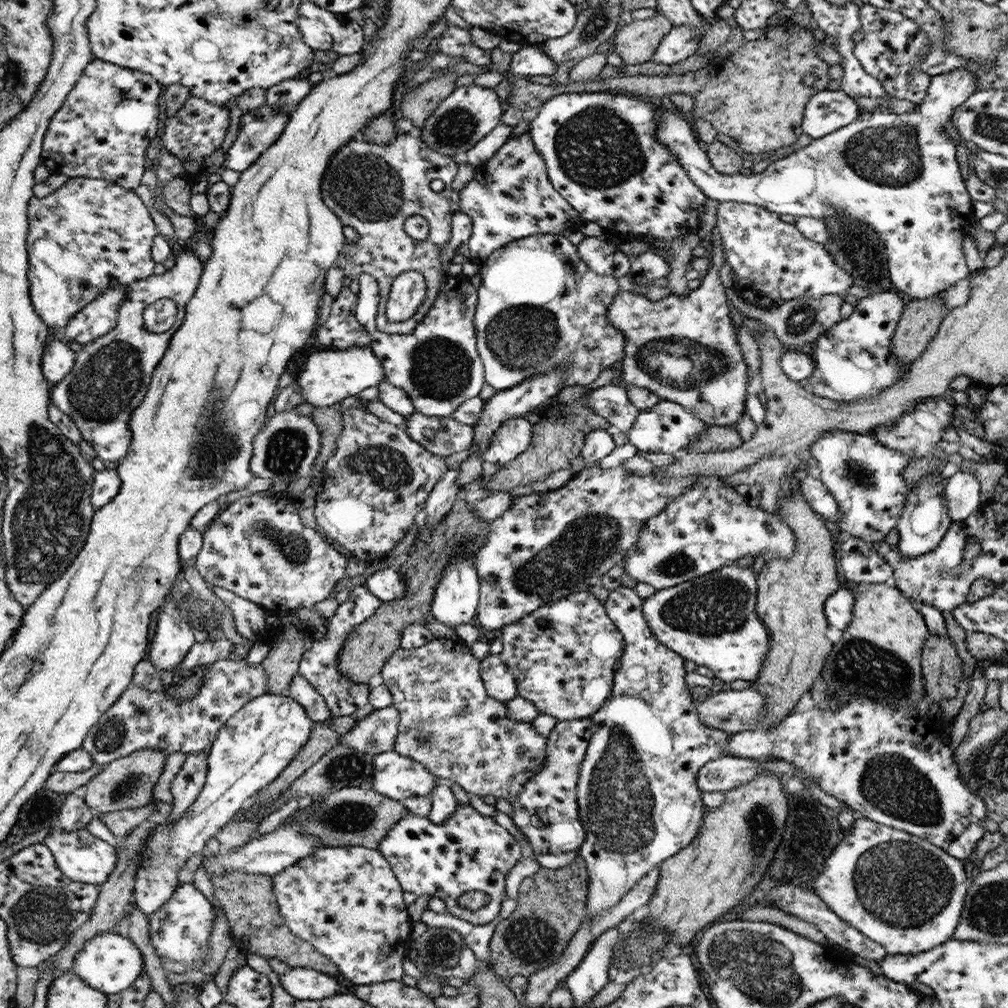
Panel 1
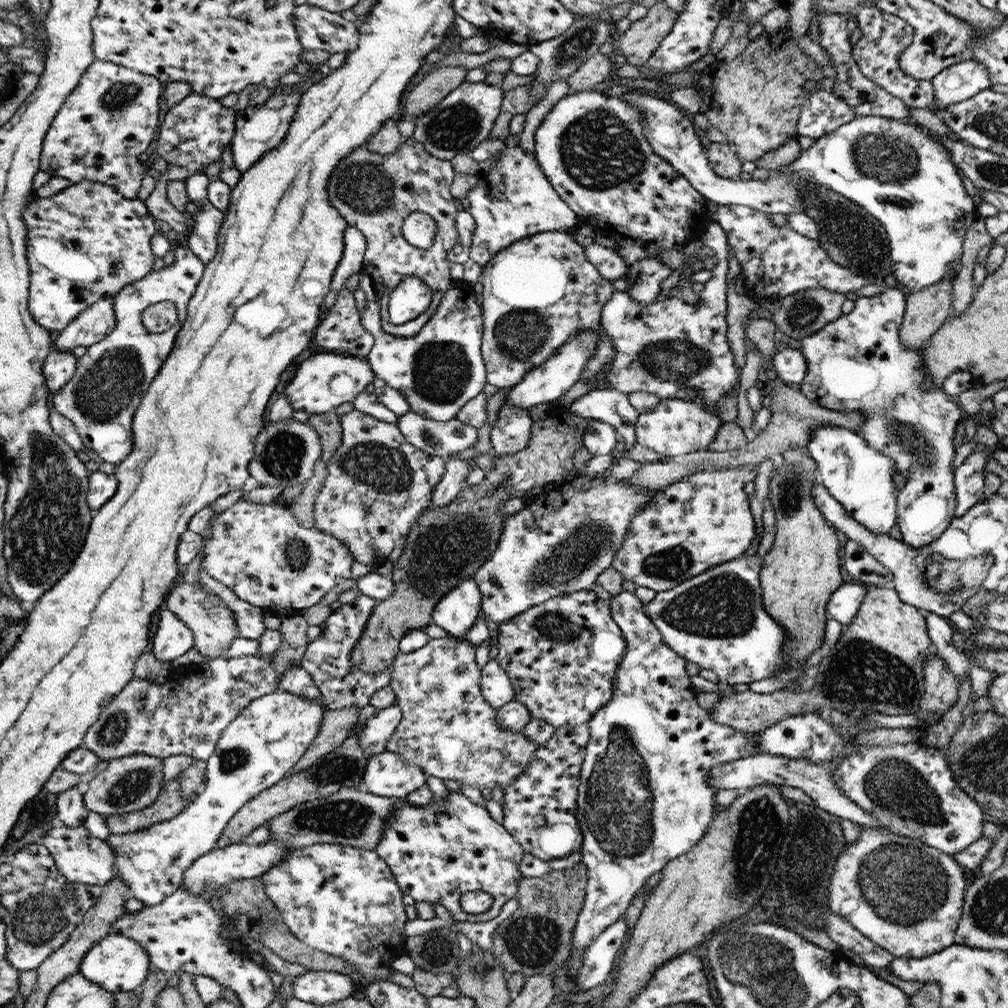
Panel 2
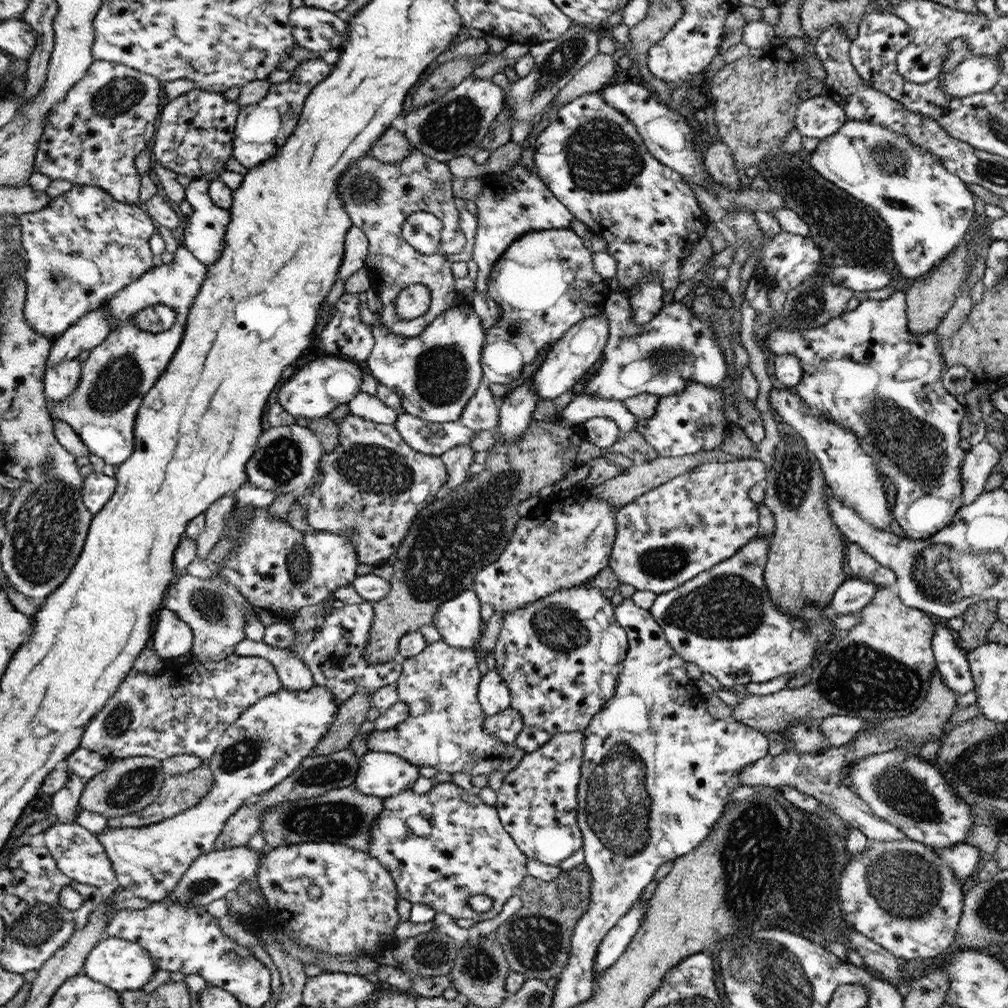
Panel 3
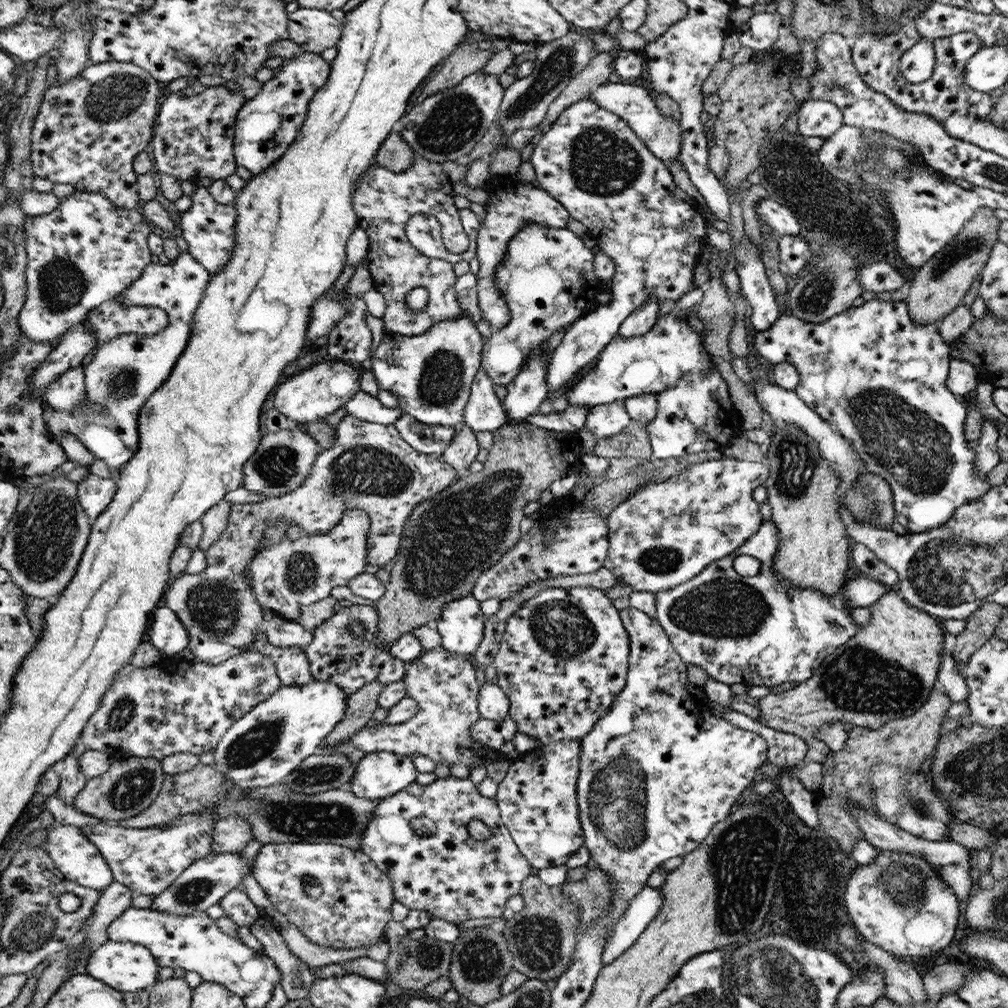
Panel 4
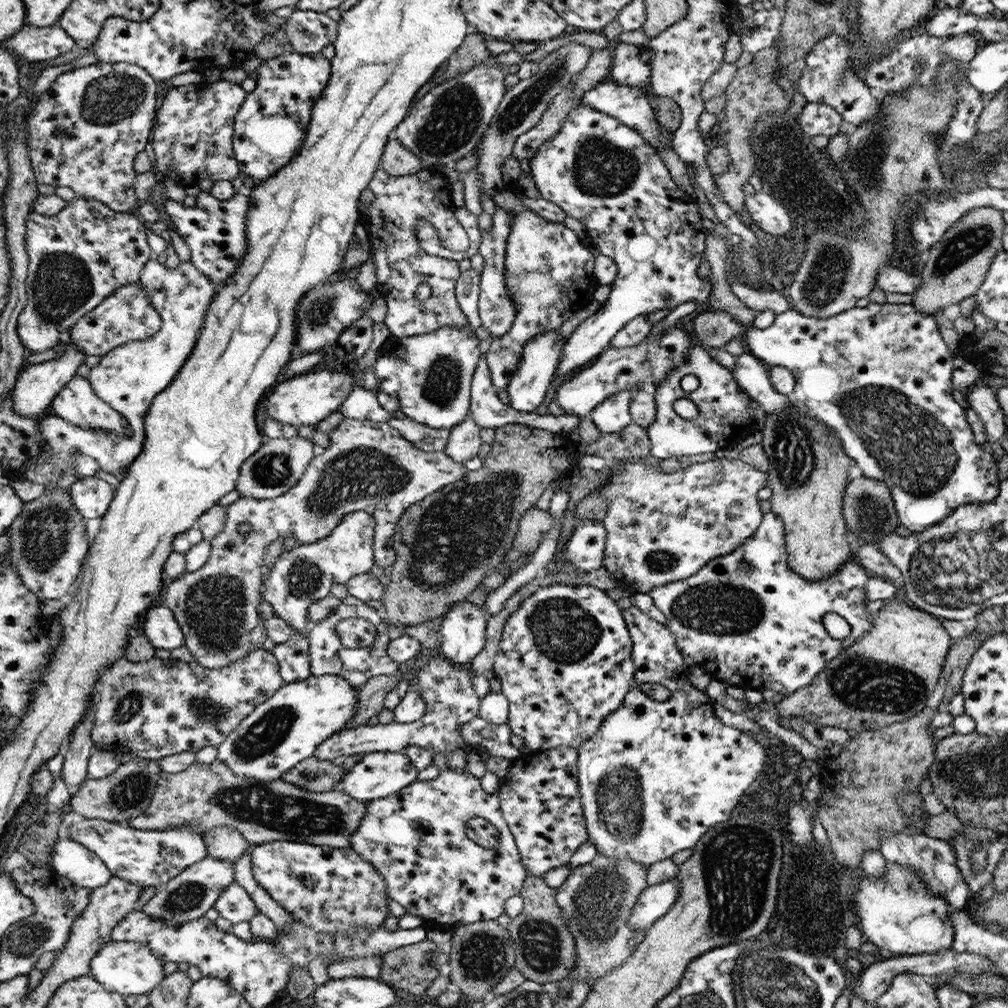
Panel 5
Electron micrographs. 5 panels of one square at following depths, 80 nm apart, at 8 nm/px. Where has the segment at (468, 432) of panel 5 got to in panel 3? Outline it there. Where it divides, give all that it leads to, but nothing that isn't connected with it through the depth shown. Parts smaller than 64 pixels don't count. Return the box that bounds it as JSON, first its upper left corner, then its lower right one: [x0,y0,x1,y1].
[436,444,474,498]

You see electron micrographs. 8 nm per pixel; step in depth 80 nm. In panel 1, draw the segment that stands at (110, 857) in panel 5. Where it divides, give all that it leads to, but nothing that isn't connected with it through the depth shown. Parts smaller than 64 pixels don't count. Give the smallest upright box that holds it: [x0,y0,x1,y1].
[133,693,315,918]

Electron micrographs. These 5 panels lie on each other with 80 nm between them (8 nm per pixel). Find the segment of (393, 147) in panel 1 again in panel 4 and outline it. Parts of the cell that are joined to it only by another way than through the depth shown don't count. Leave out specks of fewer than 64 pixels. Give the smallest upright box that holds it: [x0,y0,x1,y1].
[352,156,470,337]

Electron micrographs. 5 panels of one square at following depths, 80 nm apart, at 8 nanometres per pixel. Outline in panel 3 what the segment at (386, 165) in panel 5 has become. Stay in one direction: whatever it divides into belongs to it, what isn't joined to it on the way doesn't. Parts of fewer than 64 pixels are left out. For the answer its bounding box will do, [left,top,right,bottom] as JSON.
[370,127,411,164]

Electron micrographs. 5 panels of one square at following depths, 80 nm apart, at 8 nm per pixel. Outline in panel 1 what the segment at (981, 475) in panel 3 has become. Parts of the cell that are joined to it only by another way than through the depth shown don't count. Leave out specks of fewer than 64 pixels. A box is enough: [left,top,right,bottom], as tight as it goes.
[943,468,982,521]

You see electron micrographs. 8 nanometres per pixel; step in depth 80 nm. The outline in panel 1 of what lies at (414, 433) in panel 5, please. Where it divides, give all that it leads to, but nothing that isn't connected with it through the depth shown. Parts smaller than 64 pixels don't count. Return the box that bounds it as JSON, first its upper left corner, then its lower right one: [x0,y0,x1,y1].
[404,413,475,457]

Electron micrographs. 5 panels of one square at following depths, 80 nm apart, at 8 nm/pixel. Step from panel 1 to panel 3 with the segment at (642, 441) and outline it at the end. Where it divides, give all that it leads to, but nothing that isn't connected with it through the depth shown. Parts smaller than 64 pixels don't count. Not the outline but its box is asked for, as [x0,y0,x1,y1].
[636,381,735,457]

